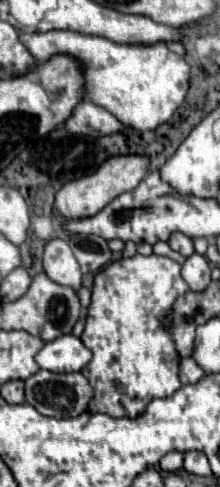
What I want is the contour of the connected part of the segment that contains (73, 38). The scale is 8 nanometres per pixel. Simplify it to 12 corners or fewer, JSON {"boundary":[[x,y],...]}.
{"boundary":[[20,34],[44,62],[72,54],[96,106],[140,132],[182,106],[188,62],[166,44]]}

